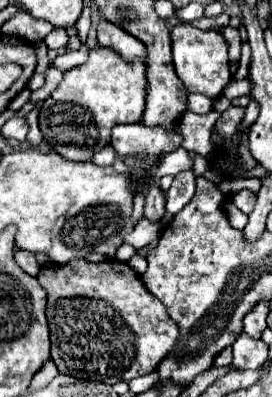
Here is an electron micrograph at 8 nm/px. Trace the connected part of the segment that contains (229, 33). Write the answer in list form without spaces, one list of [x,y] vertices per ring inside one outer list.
[[[224,27],[224,39],[226,39],[226,43],[228,43],[228,51],[230,51],[230,63],[232,63],[232,67],[230,67],[230,71],[232,71],[232,75],[236,73],[236,69],[238,69],[238,61],[240,61],[240,33],[238,33],[238,29],[236,27]]]

